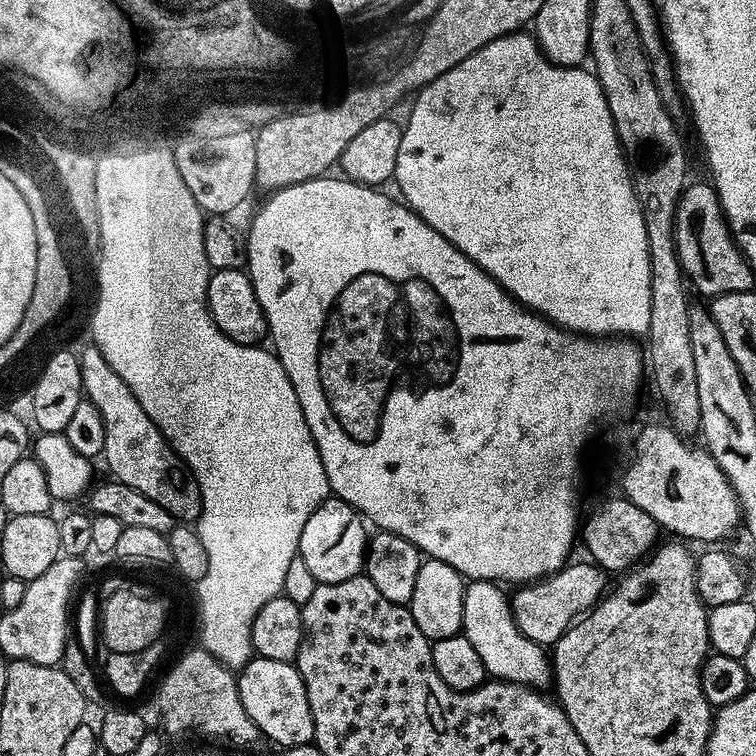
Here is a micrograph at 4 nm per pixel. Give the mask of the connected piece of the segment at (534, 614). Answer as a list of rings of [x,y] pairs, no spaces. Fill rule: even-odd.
[[[569,562],[557,572],[543,576],[541,580],[519,585],[515,589],[516,593],[511,593],[510,603],[514,622],[518,622],[518,630],[522,630],[526,638],[545,646],[555,645],[579,617],[592,611],[592,607],[605,595],[609,584],[609,573],[599,565],[593,562]]]

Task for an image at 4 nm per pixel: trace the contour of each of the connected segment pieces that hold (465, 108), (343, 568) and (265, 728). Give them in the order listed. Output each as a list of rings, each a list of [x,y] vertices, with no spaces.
[[[524,35],[503,36],[486,46],[482,46],[482,50],[470,54],[470,58],[458,62],[458,66],[446,70],[446,74],[434,78],[434,82],[430,82],[426,87],[419,89],[415,93],[414,99],[416,101],[413,102],[412,109],[408,112],[408,125],[406,123],[403,125],[400,134],[394,184],[400,187],[401,194],[399,193],[399,195],[402,197],[403,203],[407,204],[412,211],[417,212],[430,227],[438,230],[438,234],[446,237],[455,248],[462,250],[462,254],[466,254],[471,258],[479,268],[489,272],[515,300],[519,300],[525,308],[531,310],[535,315],[543,316],[544,319],[552,321],[558,328],[563,328],[573,334],[583,334],[589,338],[608,338],[613,334],[623,334],[628,338],[637,338],[636,336],[640,336],[640,338],[647,337],[648,327],[650,326],[650,250],[648,249],[648,239],[646,238],[646,222],[642,222],[642,210],[636,201],[636,192],[632,188],[632,178],[628,171],[628,166],[624,163],[624,151],[620,149],[620,143],[616,137],[610,106],[606,102],[606,94],[595,75],[589,69],[587,72],[587,67],[563,68],[563,66],[554,63],[554,61],[549,60],[545,56],[544,51],[536,43],[535,35]]]
[[[329,498],[320,503],[318,510],[310,514],[306,526],[302,526],[298,553],[306,562],[307,569],[314,576],[317,584],[346,582],[346,578],[361,575],[366,564],[370,539],[370,532],[367,530],[369,531],[364,517],[346,501]]]
[[[253,655],[252,659],[239,669],[236,685],[242,698],[242,706],[246,706],[246,714],[250,714],[250,722],[258,726],[265,741],[276,744],[277,749],[293,748],[315,741],[314,714],[310,714],[310,698],[306,698],[306,686],[295,663],[278,662],[274,658]]]

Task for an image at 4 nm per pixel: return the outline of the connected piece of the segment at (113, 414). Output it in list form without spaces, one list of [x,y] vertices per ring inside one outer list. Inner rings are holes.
[[[88,342],[84,349],[79,349],[78,359],[84,396],[96,407],[98,414],[102,414],[102,430],[106,430],[102,461],[112,471],[111,479],[146,494],[146,498],[170,510],[177,522],[199,521],[202,502],[198,482],[152,421],[150,414],[142,410],[142,402],[138,402],[130,386],[118,378],[118,370],[106,362],[95,343]]]

